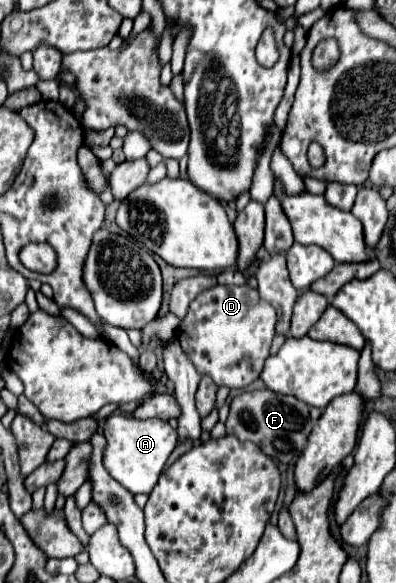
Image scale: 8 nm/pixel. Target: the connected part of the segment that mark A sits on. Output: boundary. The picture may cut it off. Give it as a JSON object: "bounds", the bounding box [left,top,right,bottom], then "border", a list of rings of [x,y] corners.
{"bounds":[104,414,178,494],"border":[[[112,414],[106,418],[104,436],[108,440],[108,448],[104,452],[104,464],[108,472],[132,494],[150,494],[154,484],[158,482],[164,464],[172,450],[178,444],[178,432],[164,420],[136,420],[128,414]]]}

